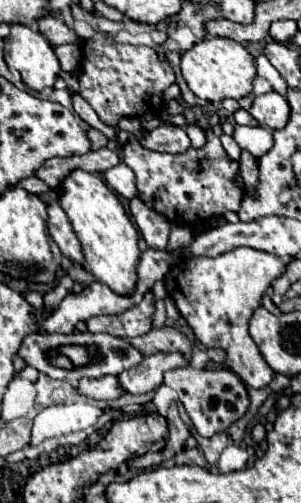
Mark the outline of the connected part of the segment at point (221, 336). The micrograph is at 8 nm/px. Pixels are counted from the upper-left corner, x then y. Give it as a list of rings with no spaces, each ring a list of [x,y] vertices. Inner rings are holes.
[[[236,248],[216,258],[192,258],[172,266],[164,278],[170,298],[176,300],[180,316],[194,330],[196,338],[206,348],[220,348],[226,352],[226,364],[250,388],[264,388],[270,384],[274,370],[262,358],[258,346],[248,332],[248,318],[260,306],[262,294],[270,282],[284,272],[284,262],[268,252],[254,248]]]

